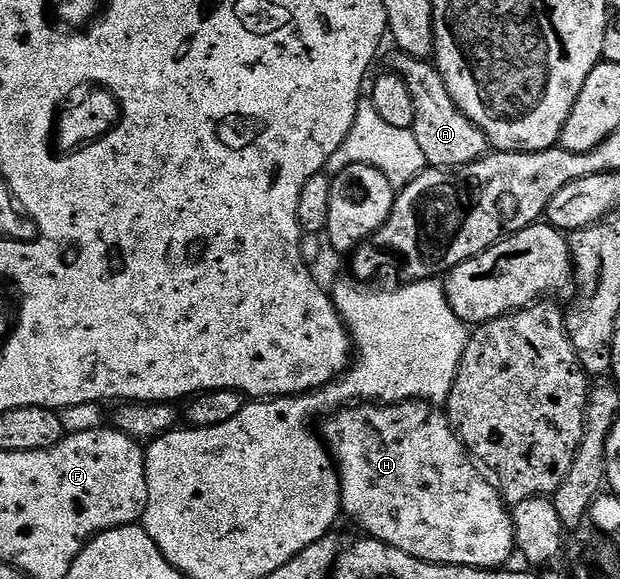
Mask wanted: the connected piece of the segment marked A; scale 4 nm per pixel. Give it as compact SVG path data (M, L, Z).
M393 52L388 69L398 74L403 84L407 84L411 100L415 100L415 124L412 131L430 167L456 168L485 157L490 149L489 141L485 139L483 131L459 109L455 100L451 100L451 92L447 92L447 84L443 84L443 76L432 61Z

